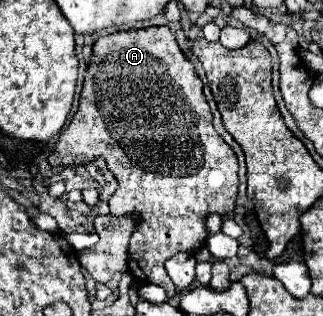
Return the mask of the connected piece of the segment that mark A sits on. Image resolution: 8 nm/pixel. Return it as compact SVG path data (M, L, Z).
M158 26L158 28L142 28L142 30L128 30L128 32L116 32L116 34L108 34L102 36L94 42L92 46L92 56L90 56L90 64L86 68L84 74L84 88L82 88L82 96L80 96L80 104L78 110L72 118L72 124L60 134L60 140L56 142L54 152L48 156L48 162L52 166L84 166L88 162L92 162L94 158L104 158L108 164L108 170L116 176L118 180L118 190L114 192L114 196L110 198L110 214L114 216L124 216L128 212L138 212L142 216L140 226L136 228L136 232L132 234L130 240L130 250L128 250L128 270L130 274L138 280L138 282L150 282L156 286L162 286L168 294L168 298L172 298L176 294L176 286L172 282L168 282L168 274L164 270L164 262L174 256L180 250L188 250L188 252L198 252L202 246L206 246L206 216L210 212L218 212L218 214L232 214L234 212L234 204L236 204L236 194L238 194L238 162L236 162L236 154L234 150L220 138L220 134L214 130L212 126L212 114L208 108L208 102L204 98L202 92L202 82L192 66L192 62L186 58L186 54L180 50L174 32L168 26Z

